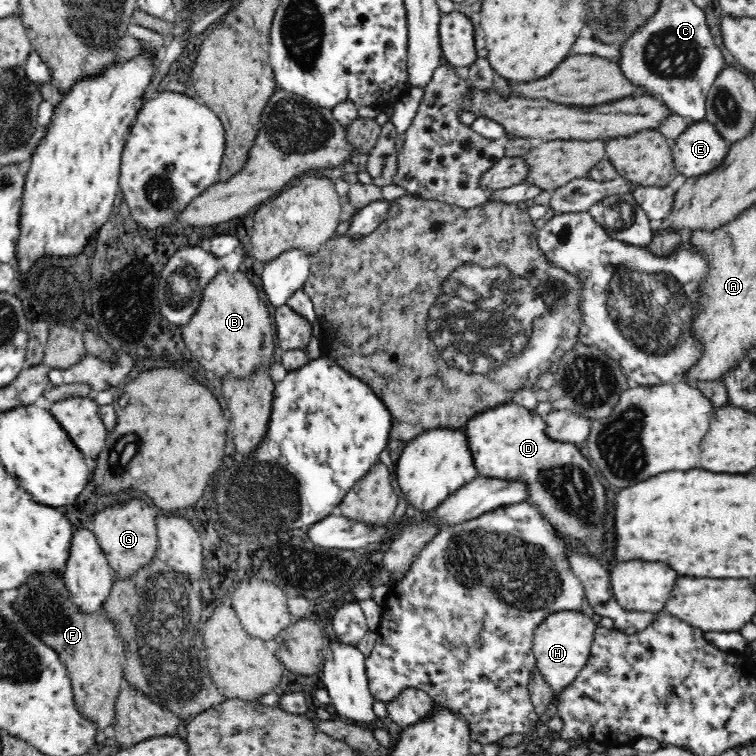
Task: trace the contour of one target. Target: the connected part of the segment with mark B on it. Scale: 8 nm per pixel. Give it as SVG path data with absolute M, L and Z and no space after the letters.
M224 267L202 288L202 296L188 324L181 326L182 337L187 351L206 368L212 370L214 376L245 377L258 365L269 364L268 369L274 362L274 330L270 323L268 306L260 299L258 288L248 279L245 269L229 272Z

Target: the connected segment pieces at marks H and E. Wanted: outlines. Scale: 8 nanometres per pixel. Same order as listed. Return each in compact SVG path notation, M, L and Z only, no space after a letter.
M562 610L544 618L535 628L533 655L536 657L536 665L544 675L544 679L553 688L553 694L560 694L587 663L597 627L598 620L590 618L582 611Z
M705 119L693 122L670 141L676 169L686 178L703 175L718 167L730 145L718 129Z

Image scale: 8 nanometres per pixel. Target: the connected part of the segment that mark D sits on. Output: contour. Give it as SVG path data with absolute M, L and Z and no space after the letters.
M514 402L488 409L468 420L464 426L468 435L468 446L472 451L477 473L480 477L490 477L508 482L521 482L525 486L525 500L539 509L540 516L553 526L556 536L563 538L565 547L573 554L589 556L594 560L604 560L608 552L606 540L606 487L600 483L594 465L577 445L548 437L546 421L538 413Z

